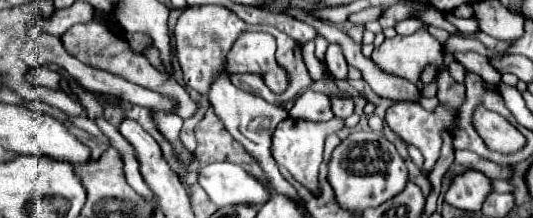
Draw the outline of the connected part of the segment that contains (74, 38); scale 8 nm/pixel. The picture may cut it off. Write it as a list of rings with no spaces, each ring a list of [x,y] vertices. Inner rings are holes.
[[[101,22],[75,24],[61,36],[61,42],[71,56],[75,56],[75,58],[93,66],[93,68],[117,74],[117,76],[121,76],[132,83],[175,97],[178,106],[177,115],[181,118],[190,118],[196,112],[198,105],[192,101],[186,90],[176,82],[173,76],[160,73],[145,56],[131,52],[128,43],[113,32],[109,32],[105,24],[101,24]]]

